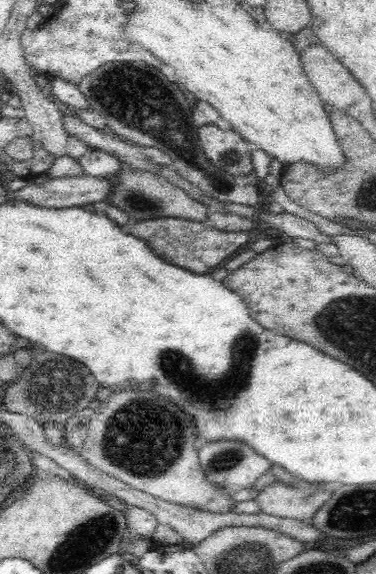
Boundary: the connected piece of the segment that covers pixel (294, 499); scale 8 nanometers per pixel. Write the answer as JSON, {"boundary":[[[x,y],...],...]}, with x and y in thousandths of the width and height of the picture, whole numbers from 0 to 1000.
{"boundary":[[[755,841],[710,845],[681,864],[689,892],[793,908],[822,908],[840,889],[880,868],[880,857],[838,845],[793,841],[769,848]]]}

